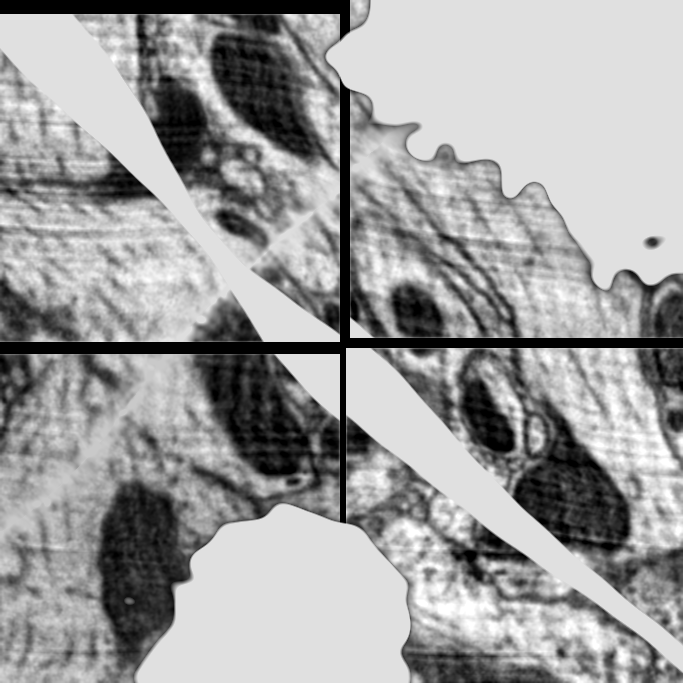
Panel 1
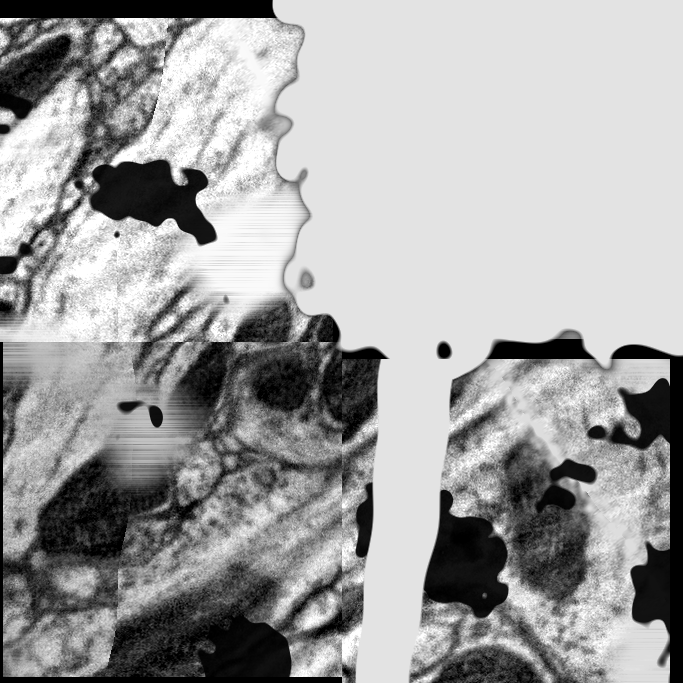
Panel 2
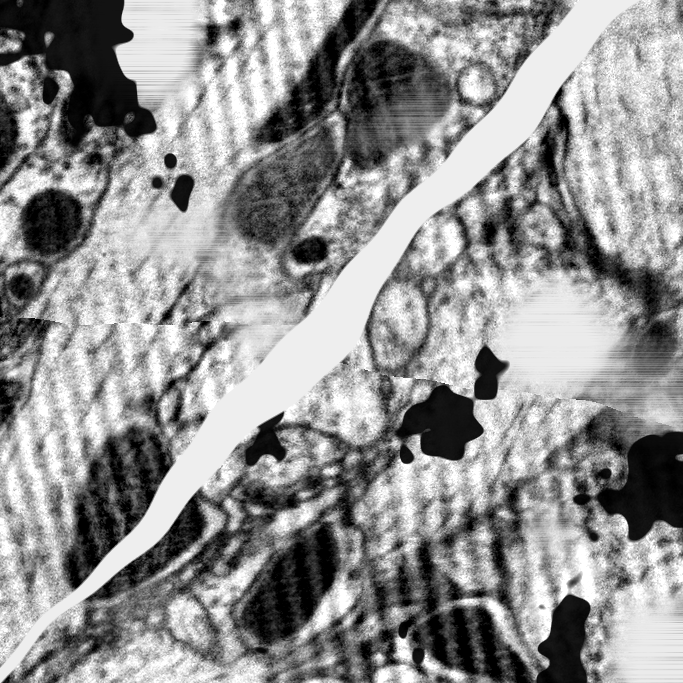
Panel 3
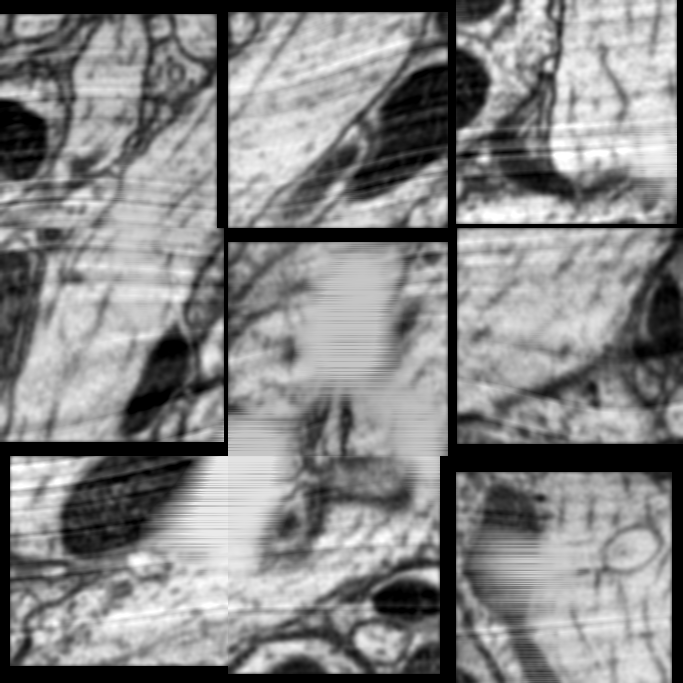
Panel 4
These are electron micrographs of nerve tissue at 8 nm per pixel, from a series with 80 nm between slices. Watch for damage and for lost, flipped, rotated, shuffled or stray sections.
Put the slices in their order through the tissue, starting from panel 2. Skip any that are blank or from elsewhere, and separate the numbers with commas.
2, 1, 4, 3

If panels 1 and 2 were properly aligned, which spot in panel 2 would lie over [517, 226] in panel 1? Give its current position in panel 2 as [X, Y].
[145, 240]

